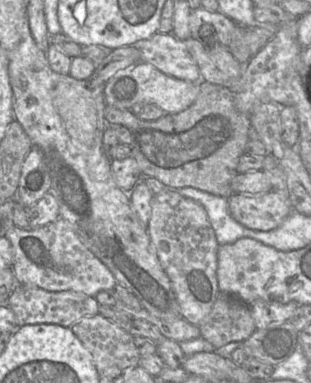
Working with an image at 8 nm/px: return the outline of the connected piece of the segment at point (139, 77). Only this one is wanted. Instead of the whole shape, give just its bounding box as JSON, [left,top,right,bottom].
[104,61,199,114]

